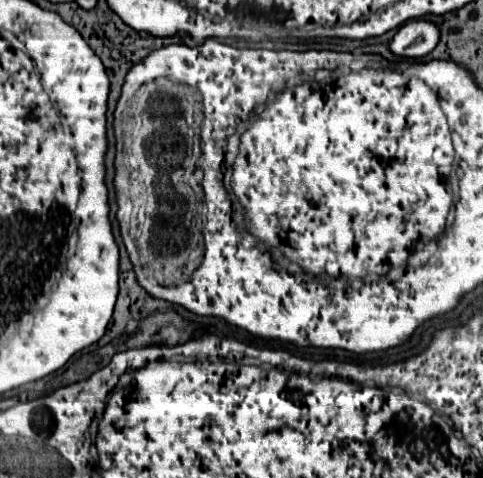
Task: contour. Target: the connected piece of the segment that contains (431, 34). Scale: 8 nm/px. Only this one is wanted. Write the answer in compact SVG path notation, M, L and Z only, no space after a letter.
M426 20L406 22L390 40L390 52L400 58L422 58L430 54L440 38L438 26Z

